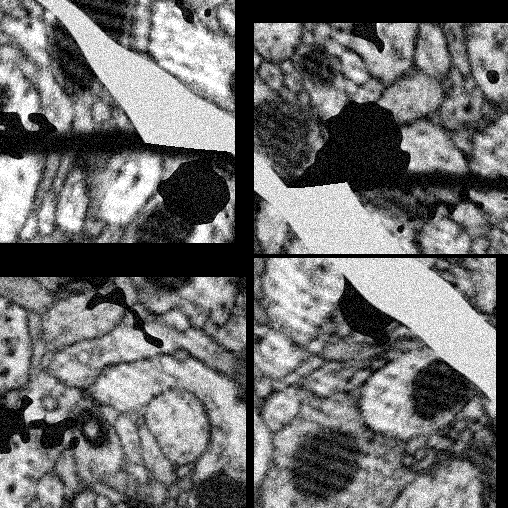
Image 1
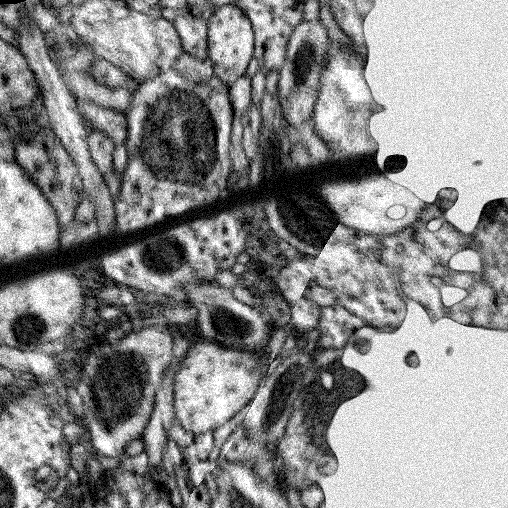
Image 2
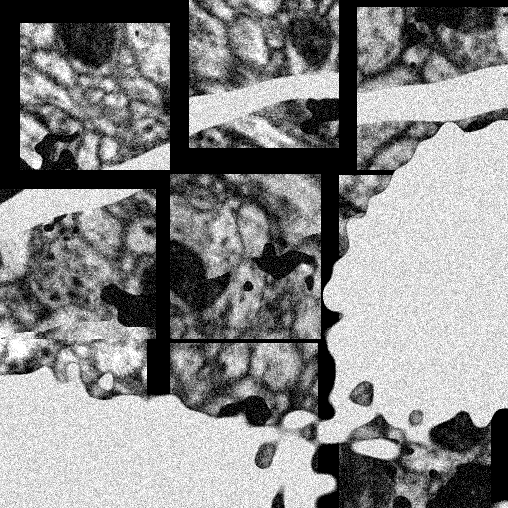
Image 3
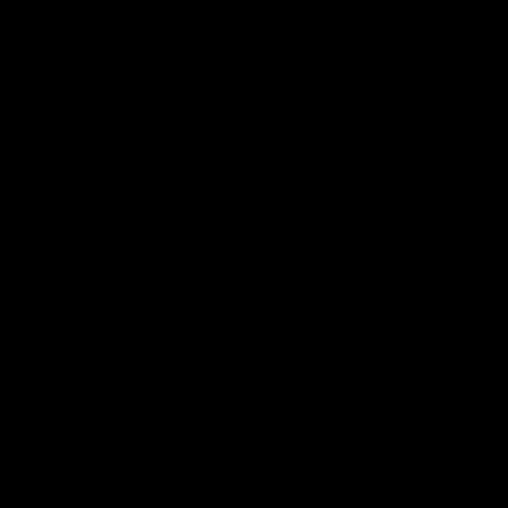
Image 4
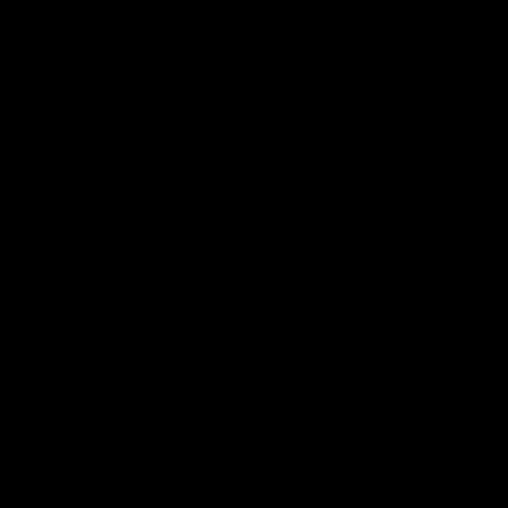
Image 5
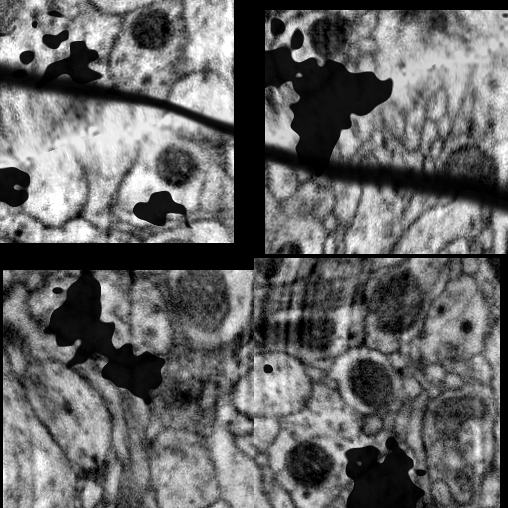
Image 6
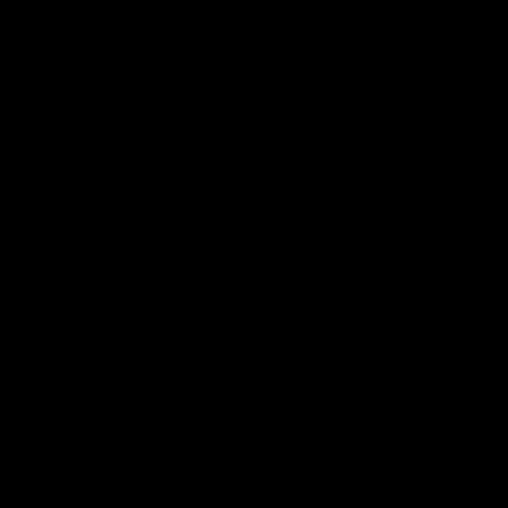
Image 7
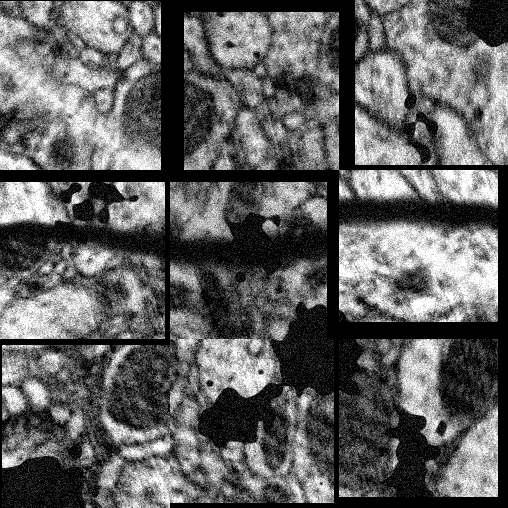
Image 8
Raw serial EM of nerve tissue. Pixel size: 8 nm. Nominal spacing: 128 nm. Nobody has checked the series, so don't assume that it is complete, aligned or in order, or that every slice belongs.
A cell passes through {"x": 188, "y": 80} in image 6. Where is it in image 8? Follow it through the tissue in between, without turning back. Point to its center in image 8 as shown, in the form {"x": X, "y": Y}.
{"x": 359, "y": 144}

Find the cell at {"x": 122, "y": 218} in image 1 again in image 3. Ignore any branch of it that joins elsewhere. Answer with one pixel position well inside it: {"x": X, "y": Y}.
{"x": 143, "y": 234}

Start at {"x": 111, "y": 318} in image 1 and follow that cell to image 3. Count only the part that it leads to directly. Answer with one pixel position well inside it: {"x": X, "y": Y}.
{"x": 96, "y": 337}

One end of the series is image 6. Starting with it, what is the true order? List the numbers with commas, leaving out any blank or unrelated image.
6, 8, 2, 3, 1

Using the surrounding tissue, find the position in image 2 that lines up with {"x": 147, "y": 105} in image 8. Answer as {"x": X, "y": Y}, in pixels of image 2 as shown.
{"x": 167, "y": 136}

